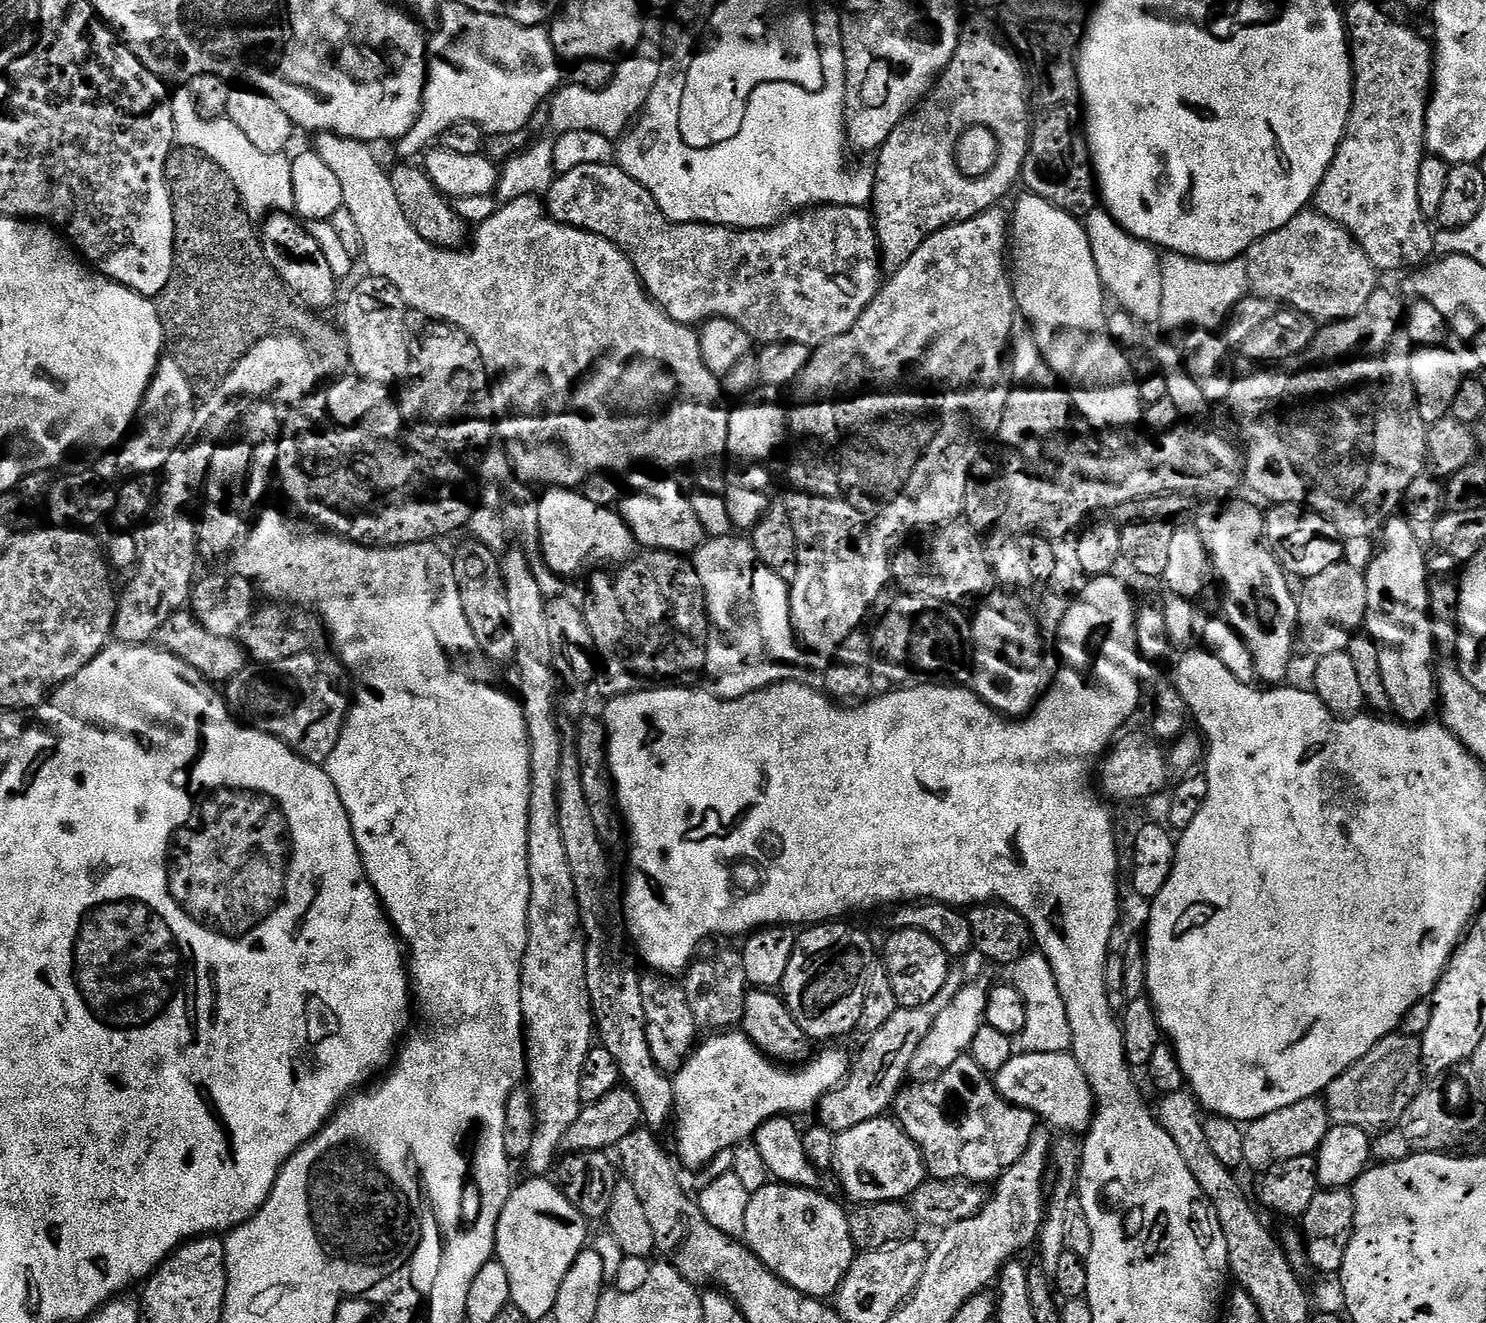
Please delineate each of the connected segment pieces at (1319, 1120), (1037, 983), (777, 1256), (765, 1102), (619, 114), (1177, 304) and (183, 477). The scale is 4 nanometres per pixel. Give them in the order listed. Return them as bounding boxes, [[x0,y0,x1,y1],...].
[[1243,1098,1329,1170],[1011,952,1072,1053],[743,1182,854,1297],[672,1030,850,1168],[547,40,660,142],[1155,258,1248,332],[112,432,217,646]]

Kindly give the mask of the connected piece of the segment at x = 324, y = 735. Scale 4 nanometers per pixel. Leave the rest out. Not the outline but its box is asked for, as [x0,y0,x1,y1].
[223,654,350,762]

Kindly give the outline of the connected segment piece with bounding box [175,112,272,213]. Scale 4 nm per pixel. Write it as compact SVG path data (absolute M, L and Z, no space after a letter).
M200 112L193 120L176 126L176 141L181 149L191 150L205 160L210 160L220 167L227 183L236 187L238 195L244 199L244 208L248 212L265 212L272 210L272 180L268 180L268 172L272 172L269 156L261 152L254 152L244 145L242 132L231 124L227 118L220 120L206 120Z

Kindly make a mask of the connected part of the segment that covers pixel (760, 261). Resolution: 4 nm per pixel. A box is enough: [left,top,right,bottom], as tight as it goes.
[546,162,882,349]

